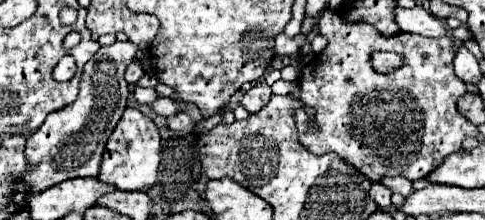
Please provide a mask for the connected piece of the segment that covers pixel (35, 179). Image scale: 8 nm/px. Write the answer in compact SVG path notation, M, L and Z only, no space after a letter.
M114 42L110 46L100 46L100 50L86 62L82 80L80 80L80 94L74 104L48 114L46 122L28 138L26 142L26 158L34 166L30 174L24 176L26 184L30 186L28 198L34 192L46 190L58 182L68 178L84 178L96 176L98 166L102 164L104 146L118 124L128 98L128 82L124 80L126 66L134 62L138 46L134 42Z

